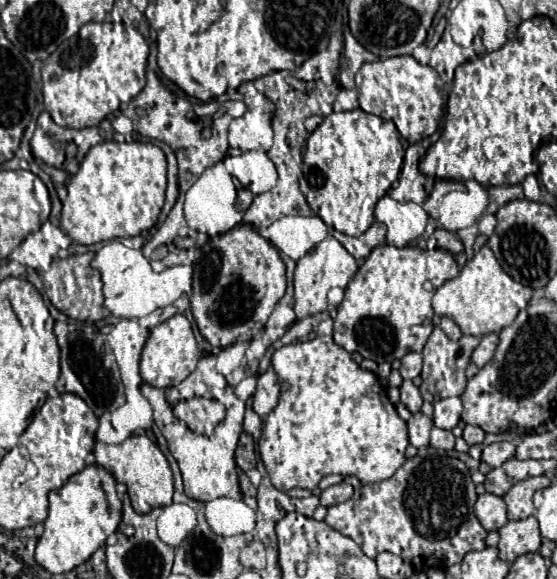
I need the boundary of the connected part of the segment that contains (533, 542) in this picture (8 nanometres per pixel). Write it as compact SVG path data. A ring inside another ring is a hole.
M534 517L522 519L522 521L508 521L500 531L500 559L506 563L512 563L516 557L526 553L536 553L540 549L540 529L538 521Z

